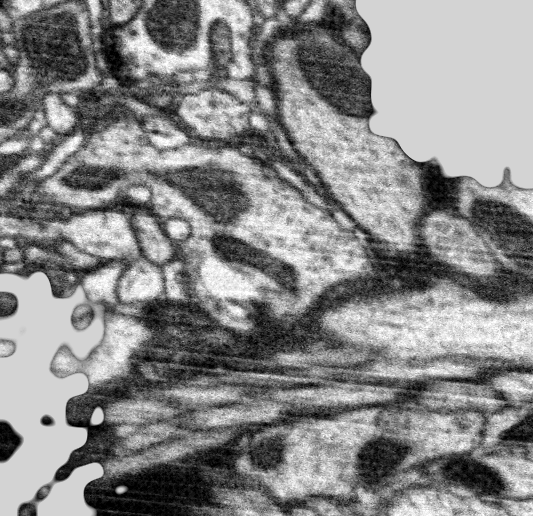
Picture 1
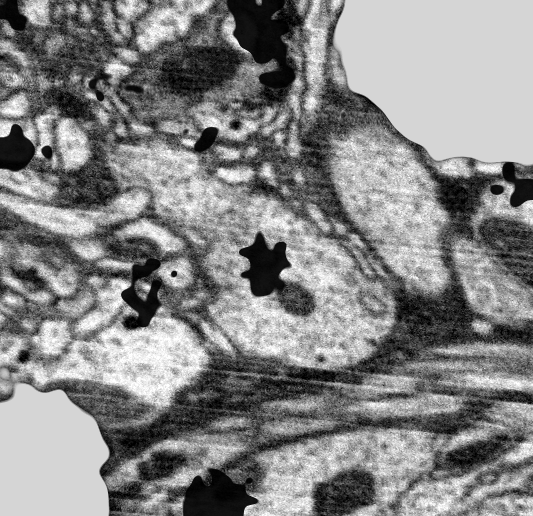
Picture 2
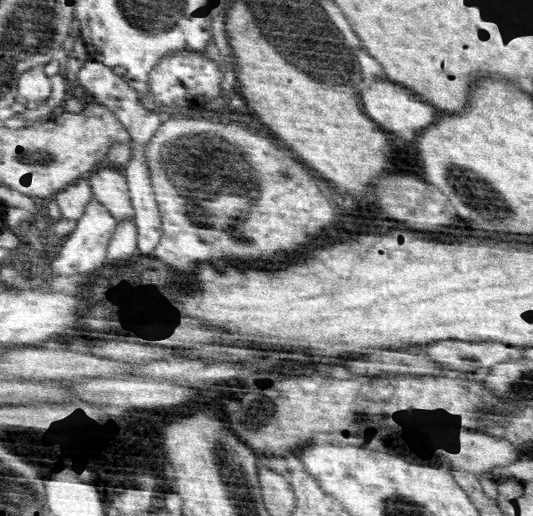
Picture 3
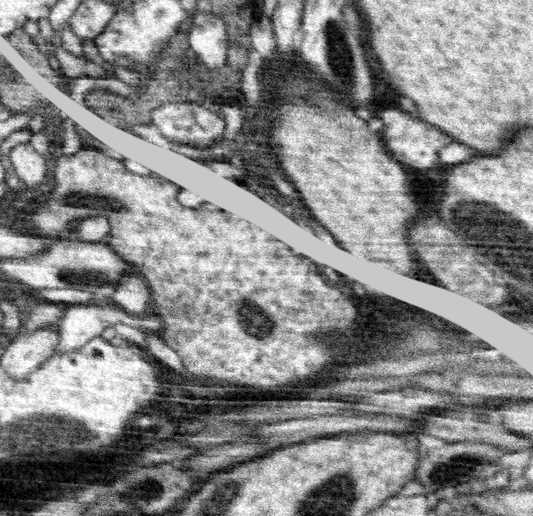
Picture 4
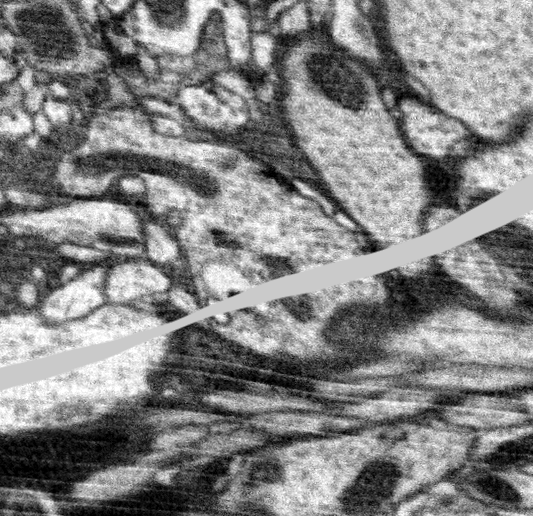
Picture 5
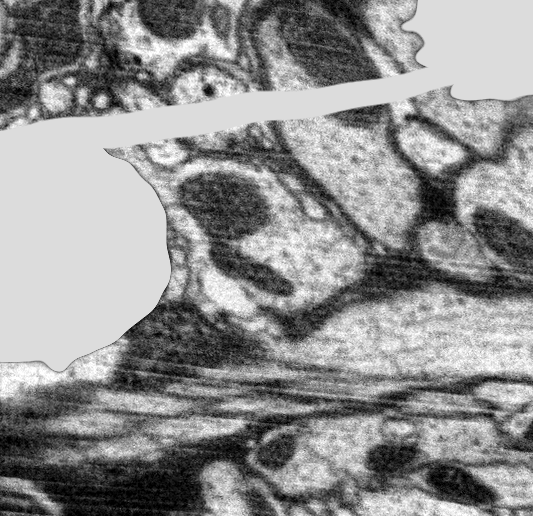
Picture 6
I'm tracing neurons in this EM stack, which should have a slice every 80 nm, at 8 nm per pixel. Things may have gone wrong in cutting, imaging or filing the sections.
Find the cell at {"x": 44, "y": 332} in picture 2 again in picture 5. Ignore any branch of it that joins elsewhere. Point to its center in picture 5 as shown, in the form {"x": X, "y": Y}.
{"x": 85, "y": 293}

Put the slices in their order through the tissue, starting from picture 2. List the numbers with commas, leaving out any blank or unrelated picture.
2, 4, 5, 1, 6, 3

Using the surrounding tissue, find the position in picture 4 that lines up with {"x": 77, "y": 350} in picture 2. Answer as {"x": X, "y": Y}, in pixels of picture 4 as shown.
{"x": 44, "y": 381}

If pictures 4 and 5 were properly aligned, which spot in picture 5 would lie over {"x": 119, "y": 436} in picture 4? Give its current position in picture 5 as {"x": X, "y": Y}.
{"x": 153, "y": 413}

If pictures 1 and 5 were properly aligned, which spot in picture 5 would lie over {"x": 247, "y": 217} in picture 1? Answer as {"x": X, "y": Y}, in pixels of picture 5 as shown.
{"x": 244, "y": 210}

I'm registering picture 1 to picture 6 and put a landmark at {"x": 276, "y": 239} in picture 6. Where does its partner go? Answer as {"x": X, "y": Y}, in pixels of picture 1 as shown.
{"x": 273, "y": 225}

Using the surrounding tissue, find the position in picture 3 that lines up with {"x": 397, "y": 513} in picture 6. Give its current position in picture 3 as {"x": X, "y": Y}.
{"x": 371, "y": 480}

